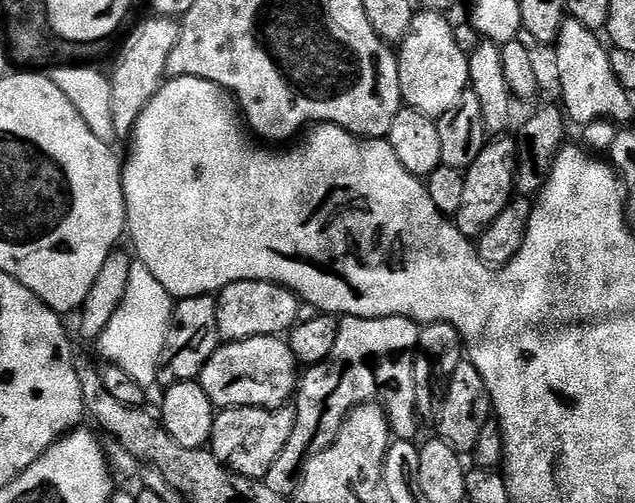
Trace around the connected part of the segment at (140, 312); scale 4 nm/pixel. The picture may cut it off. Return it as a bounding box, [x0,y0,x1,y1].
[98,260,174,375]

